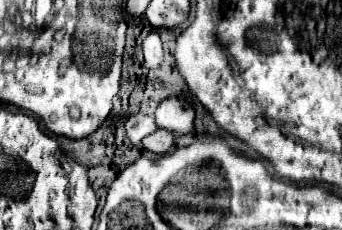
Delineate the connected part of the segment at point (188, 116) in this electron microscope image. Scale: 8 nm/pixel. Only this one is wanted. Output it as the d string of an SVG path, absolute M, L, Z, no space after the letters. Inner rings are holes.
M166 98L158 110L156 110L156 124L160 128L166 128L170 132L176 134L188 134L194 130L194 118L196 118L196 110L190 102L186 102L184 98Z

